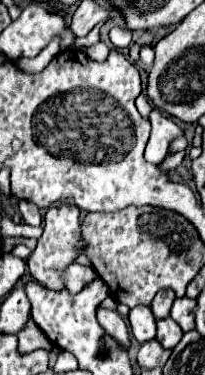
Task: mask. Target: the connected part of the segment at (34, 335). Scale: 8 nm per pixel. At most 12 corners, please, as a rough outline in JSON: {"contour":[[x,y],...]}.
{"contour":[[34,323],[18,333],[18,351],[52,349]]}

